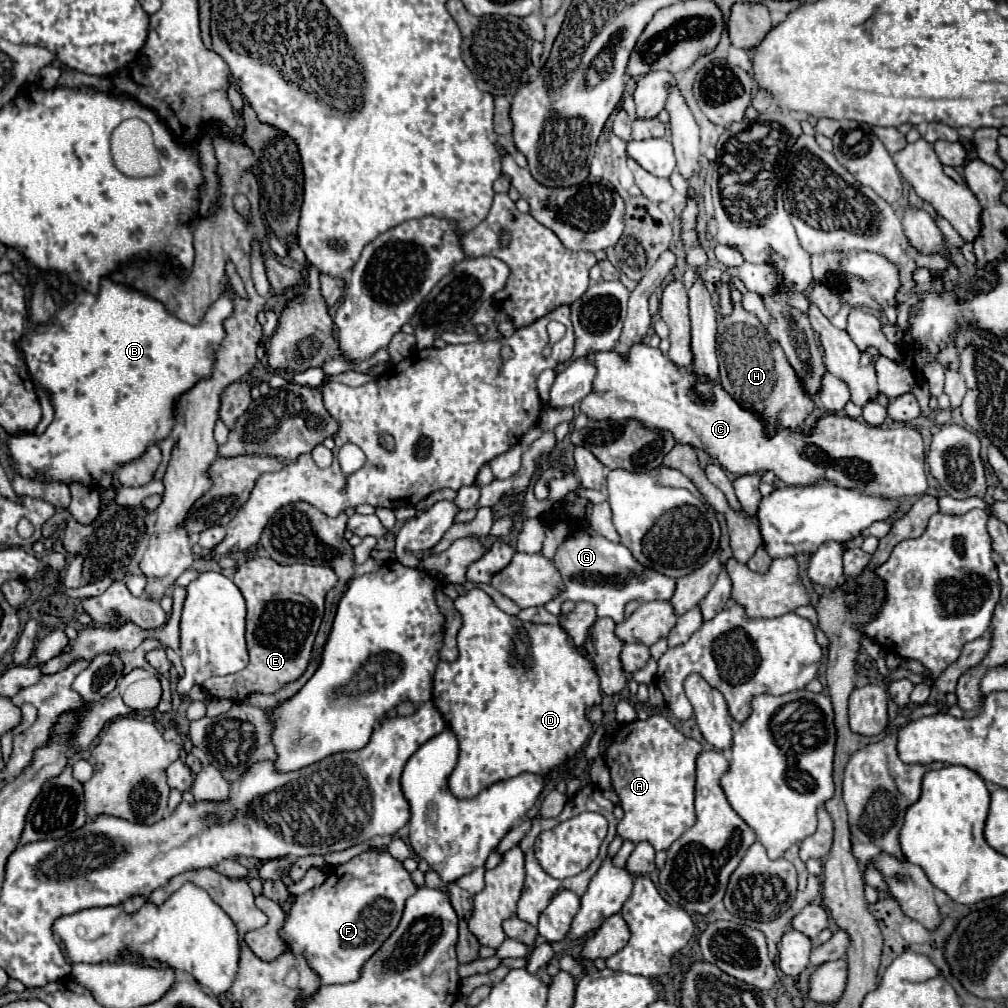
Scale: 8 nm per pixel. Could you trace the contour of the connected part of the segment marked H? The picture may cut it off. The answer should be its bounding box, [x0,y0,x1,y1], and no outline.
[716,309,814,437]

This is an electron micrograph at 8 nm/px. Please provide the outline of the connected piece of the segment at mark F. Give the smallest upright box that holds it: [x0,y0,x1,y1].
[280,851,416,985]

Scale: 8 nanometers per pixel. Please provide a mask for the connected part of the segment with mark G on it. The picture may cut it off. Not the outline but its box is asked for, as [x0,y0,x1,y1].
[546,527,676,623]

